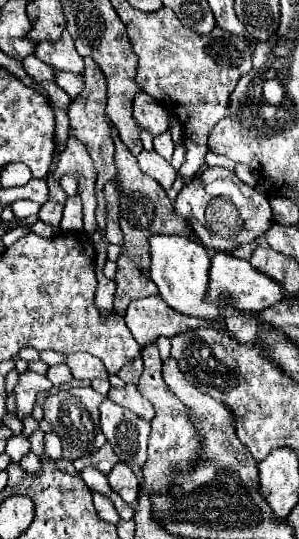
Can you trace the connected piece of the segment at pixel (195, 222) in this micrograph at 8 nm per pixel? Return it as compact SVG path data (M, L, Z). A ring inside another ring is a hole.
M210 167L202 175L186 183L180 195L176 197L174 209L182 219L190 223L196 239L210 251L232 253L240 245L250 243L256 237L264 235L272 225L272 209L270 209L268 197L266 195L262 197L262 193L258 193L254 187L248 187L246 183L242 183L234 175L234 171L228 171L222 167ZM218 179L228 179L234 183L234 197L220 197L220 195L212 197L210 193L206 193L206 187Z

